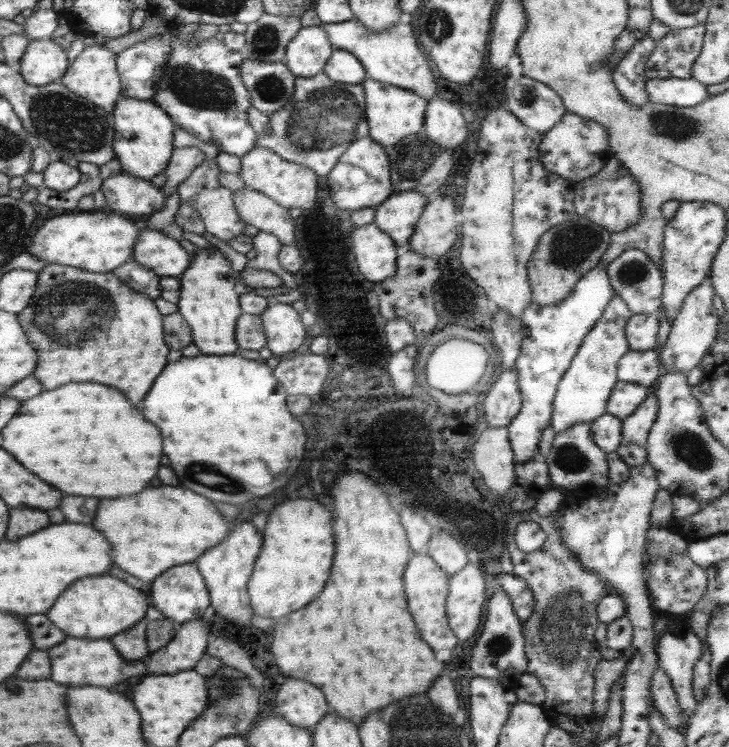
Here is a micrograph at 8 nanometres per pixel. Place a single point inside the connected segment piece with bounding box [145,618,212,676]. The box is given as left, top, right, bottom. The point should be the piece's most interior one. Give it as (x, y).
(186, 649)

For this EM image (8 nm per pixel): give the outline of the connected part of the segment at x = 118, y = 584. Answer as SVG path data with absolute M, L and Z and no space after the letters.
M98 574L72 582L50 608L48 618L62 632L89 640L111 640L132 625L147 619L149 602L142 589L136 589L116 576Z

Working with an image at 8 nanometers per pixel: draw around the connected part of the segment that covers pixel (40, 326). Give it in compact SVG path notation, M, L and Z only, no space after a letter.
M48 263L42 271L38 272L38 277L39 280L38 286L36 286L36 292L32 294L28 306L16 315L18 315L18 321L20 321L20 325L22 325L22 329L24 329L24 333L28 335L30 343L34 345L34 349L36 349L36 353L38 353L38 364L36 364L36 368L34 372L32 372L32 375L42 383L43 390L54 390L54 388L58 388L58 386L62 386L62 384L68 384L68 382L96 380L96 382L100 382L100 384L108 384L108 386L120 388L120 390L128 396L128 400L130 400L132 404L138 404L140 400L144 400L144 396L146 396L148 390L152 388L156 376L158 376L158 374L164 370L164 366L168 364L166 356L168 356L168 352L170 352L171 349L164 340L164 325L162 324L163 314L160 314L153 299L146 296L144 293L139 293L131 289L128 285L124 284L124 281L120 281L119 277L115 276L113 272L102 274L84 271L81 268L74 268L68 265Z

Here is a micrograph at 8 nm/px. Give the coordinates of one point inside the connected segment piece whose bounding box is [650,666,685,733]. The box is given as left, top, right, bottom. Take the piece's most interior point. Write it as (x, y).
(665, 700)

